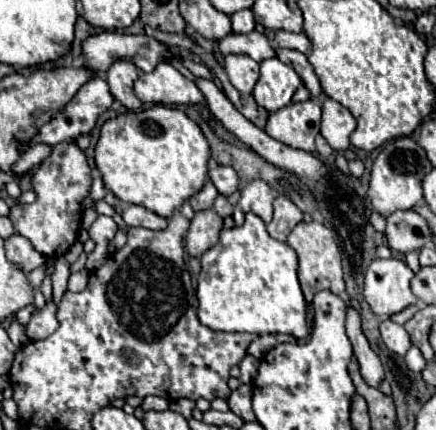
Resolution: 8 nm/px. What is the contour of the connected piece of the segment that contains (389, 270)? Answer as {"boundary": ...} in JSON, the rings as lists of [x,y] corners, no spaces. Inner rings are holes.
{"boundary":[[[375,258],[365,272],[365,300],[369,302],[373,314],[391,316],[391,314],[405,310],[407,306],[417,304],[417,296],[411,292],[411,286],[409,286],[411,278],[413,278],[413,272],[409,270],[409,266],[403,260],[399,260],[399,258],[387,258],[387,260]]]}

